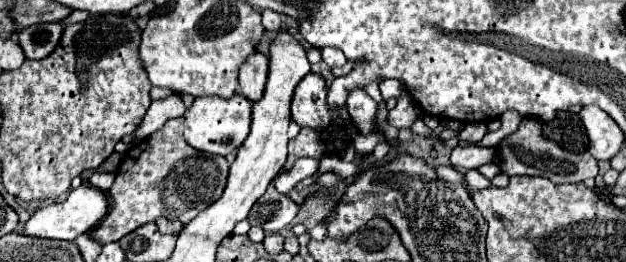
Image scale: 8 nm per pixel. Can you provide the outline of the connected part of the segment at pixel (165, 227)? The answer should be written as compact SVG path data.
M158 218L156 220L156 226L162 234L176 234L182 230L182 222L178 220L168 220L168 218Z

